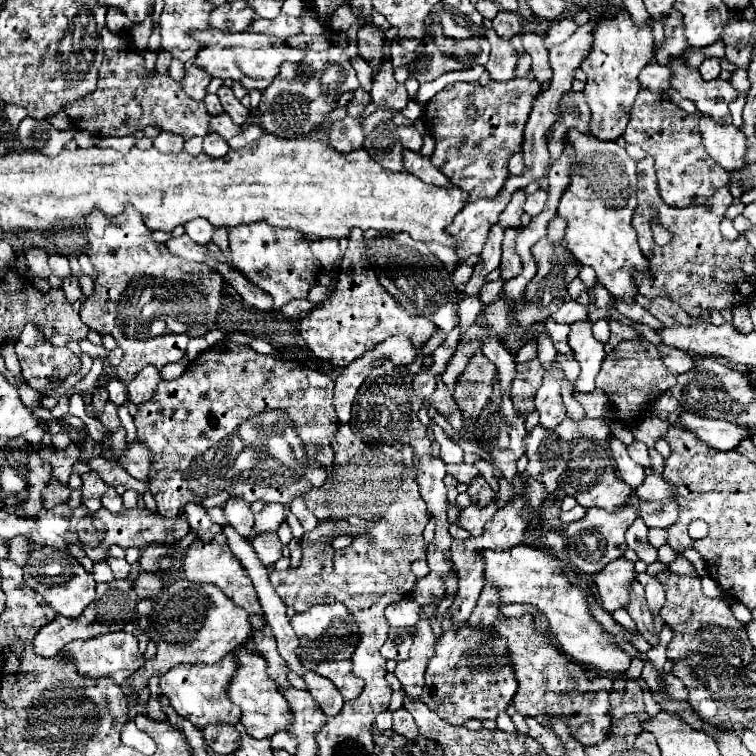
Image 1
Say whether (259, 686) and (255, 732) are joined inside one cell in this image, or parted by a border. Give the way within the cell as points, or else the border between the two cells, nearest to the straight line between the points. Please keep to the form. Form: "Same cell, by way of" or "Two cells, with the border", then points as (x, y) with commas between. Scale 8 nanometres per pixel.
Same cell, by way of (267, 707), (271, 719)

